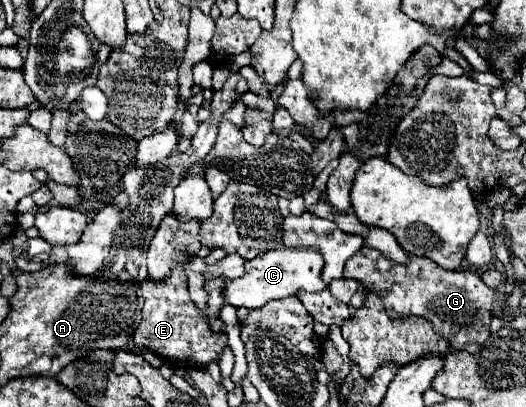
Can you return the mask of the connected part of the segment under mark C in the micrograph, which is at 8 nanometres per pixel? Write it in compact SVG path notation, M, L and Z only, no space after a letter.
M277 248L267 254L261 254L259 258L245 262L245 274L241 278L225 280L223 296L225 296L225 302L235 308L255 310L255 308L265 306L271 300L293 296L299 290L319 292L327 288L327 284L321 280L321 268L323 268L323 256L315 250Z

